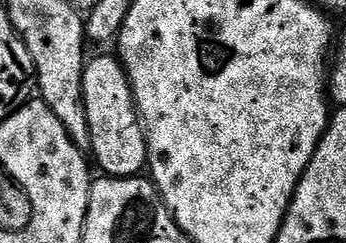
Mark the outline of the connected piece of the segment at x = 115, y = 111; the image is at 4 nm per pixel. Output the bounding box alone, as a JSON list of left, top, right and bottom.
[83,56,149,177]

